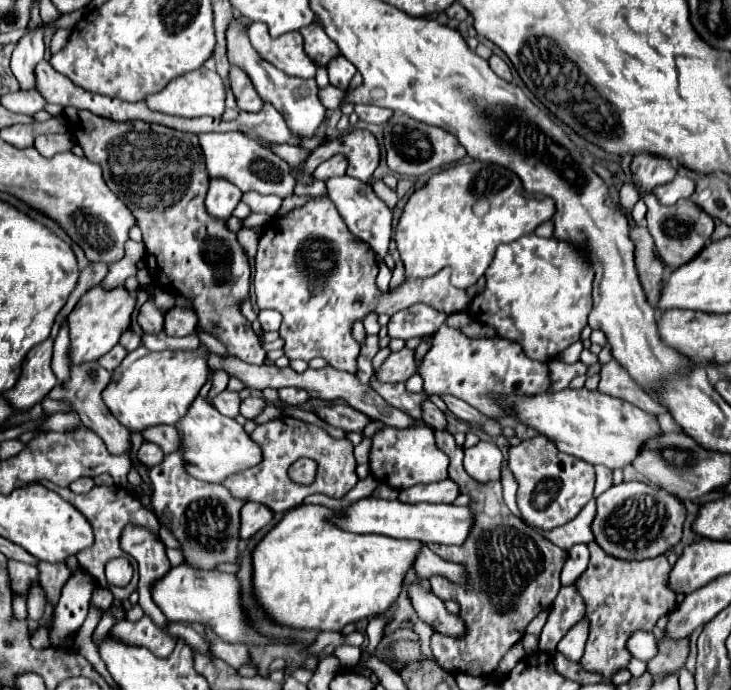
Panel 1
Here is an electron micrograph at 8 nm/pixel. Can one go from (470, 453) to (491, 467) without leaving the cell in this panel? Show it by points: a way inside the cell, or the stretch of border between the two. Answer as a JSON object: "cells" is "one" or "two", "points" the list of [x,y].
{"cells":"one","points":[[488,455]]}

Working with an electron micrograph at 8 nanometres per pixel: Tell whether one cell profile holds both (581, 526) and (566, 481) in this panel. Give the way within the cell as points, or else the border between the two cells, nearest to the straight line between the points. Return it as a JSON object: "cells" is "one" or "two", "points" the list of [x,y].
{"cells":"two","points":[[534,528],[549,531],[564,526],[573,521],[577,514],[594,498]]}

